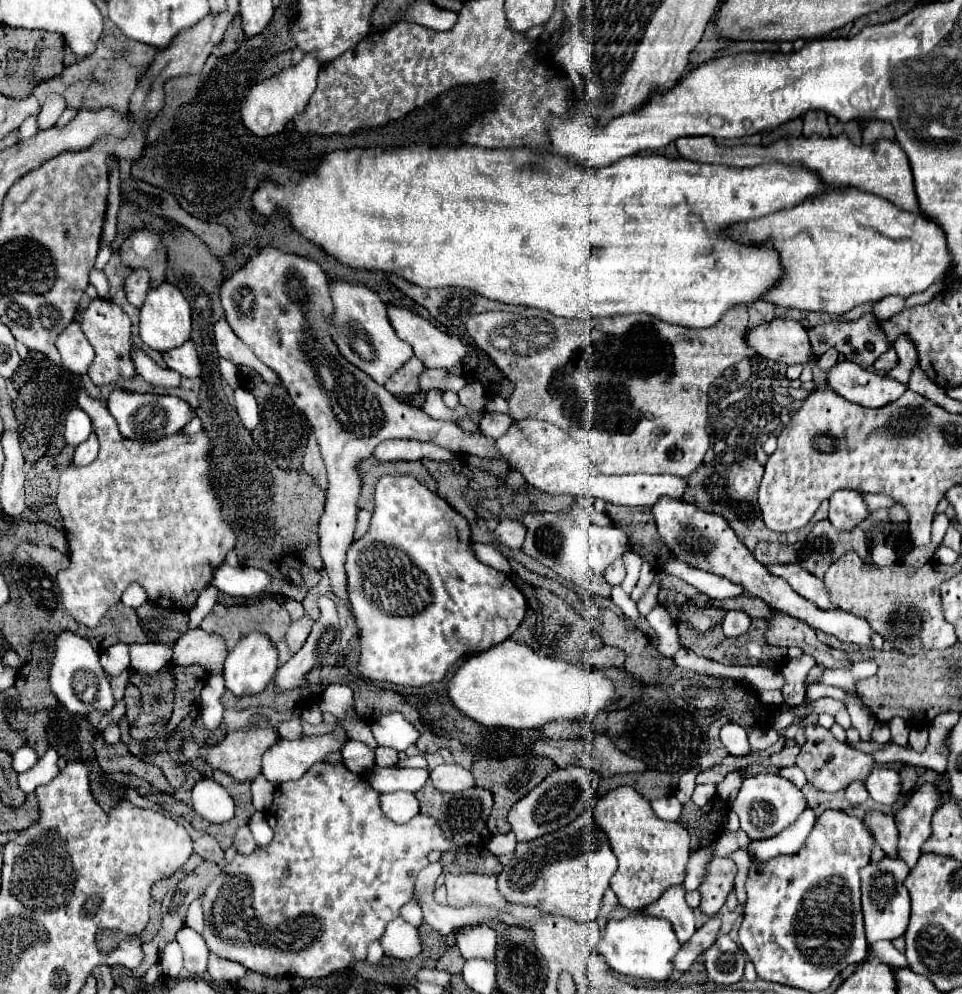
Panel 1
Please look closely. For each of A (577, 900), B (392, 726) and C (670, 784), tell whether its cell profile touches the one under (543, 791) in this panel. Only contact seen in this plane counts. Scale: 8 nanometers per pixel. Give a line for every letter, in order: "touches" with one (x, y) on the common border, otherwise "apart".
A: touches (556, 830)
B: apart
C: touches (598, 785)

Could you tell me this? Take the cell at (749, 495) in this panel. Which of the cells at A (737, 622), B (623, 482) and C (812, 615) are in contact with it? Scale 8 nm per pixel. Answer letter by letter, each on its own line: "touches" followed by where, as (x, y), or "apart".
A: apart
B: touches (687, 489)
C: touches (723, 518)

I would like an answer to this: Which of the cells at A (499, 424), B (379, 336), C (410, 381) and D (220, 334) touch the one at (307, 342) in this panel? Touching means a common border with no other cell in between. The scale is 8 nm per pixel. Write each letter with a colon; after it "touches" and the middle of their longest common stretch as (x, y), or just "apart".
A: touches (485, 435)
B: touches (337, 347)
C: touches (389, 391)
D: touches (251, 351)

